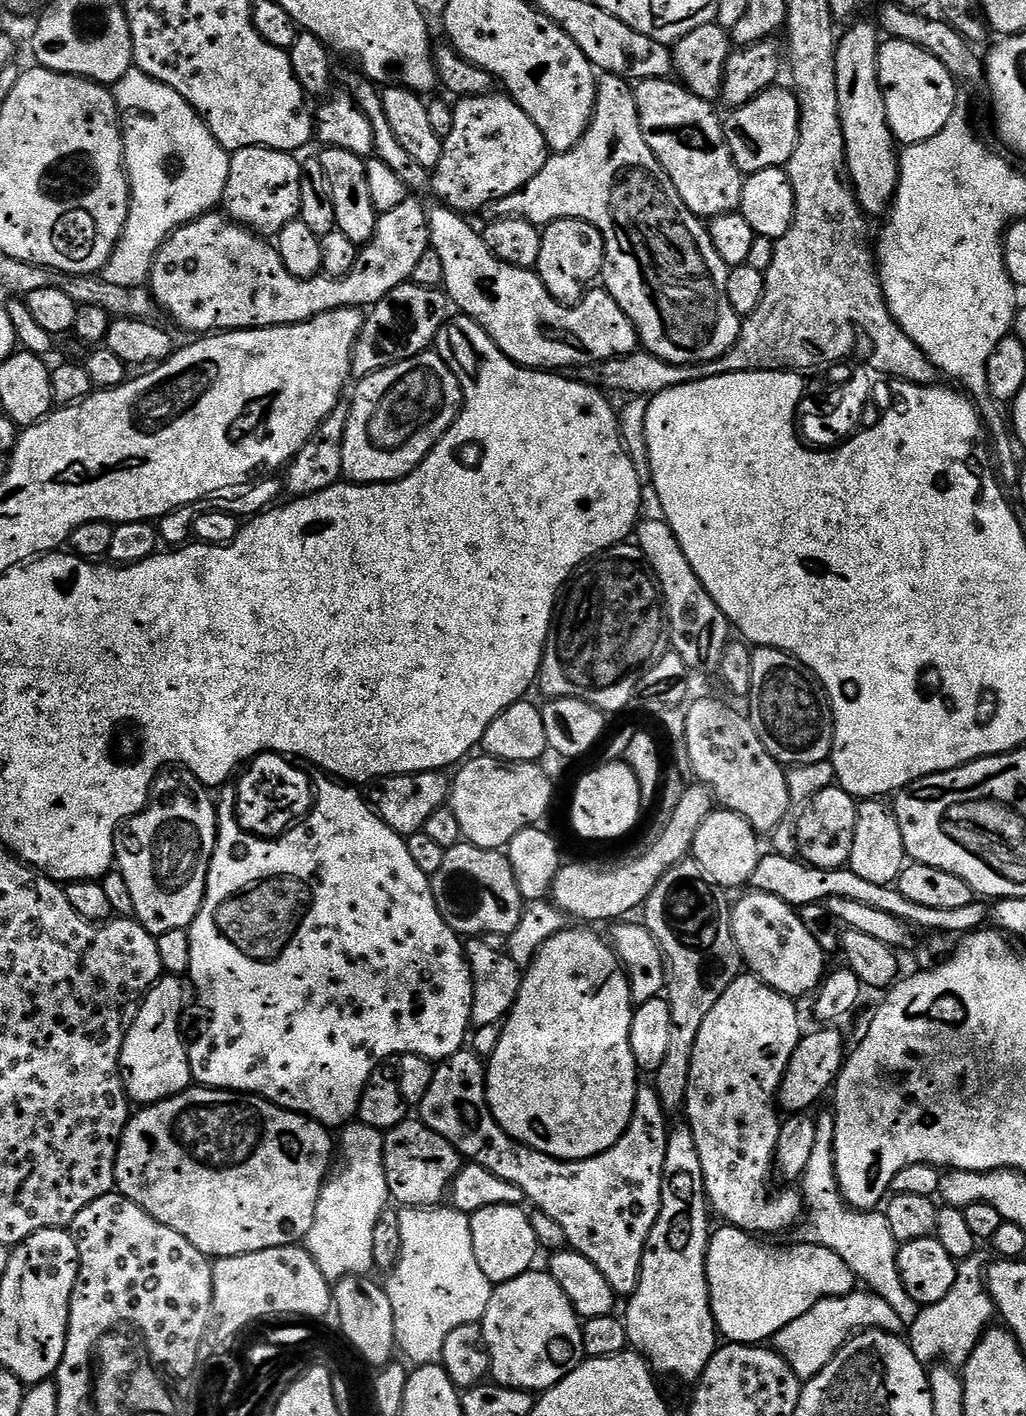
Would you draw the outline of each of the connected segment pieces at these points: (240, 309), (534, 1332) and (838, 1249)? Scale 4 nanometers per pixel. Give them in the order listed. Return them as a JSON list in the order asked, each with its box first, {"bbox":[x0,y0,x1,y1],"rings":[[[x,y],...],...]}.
[{"bbox":[150,199,430,334],"rings":[[[406,199],[402,206],[394,206],[394,210],[377,215],[372,239],[360,249],[358,266],[354,266],[352,273],[341,280],[331,280],[323,274],[303,280],[290,274],[275,243],[268,241],[267,244],[263,235],[213,210],[207,216],[199,216],[181,226],[160,247],[152,263],[150,291],[163,307],[165,304],[172,311],[173,318],[186,331],[196,332],[192,334],[219,334],[246,328],[281,328],[284,324],[307,324],[316,316],[339,308],[371,309],[372,305],[382,302],[390,290],[409,283],[414,274],[414,266],[418,266],[422,254],[430,250],[428,214],[425,205],[420,205],[416,200],[419,199]]]},{"bbox":[482,1271,586,1394],"rings":[[[526,1271],[518,1278],[493,1287],[490,1306],[486,1306],[482,1327],[492,1363],[491,1379],[507,1388],[520,1388],[524,1392],[543,1394],[558,1382],[562,1382],[562,1378],[573,1372],[586,1357],[582,1346],[582,1321],[570,1298],[562,1294],[562,1286],[558,1286],[558,1282],[554,1282],[554,1278],[547,1271],[536,1271]]]},{"bbox":[797,1108,921,1328],"rings":[[[831,1108],[817,1109],[815,1113],[815,1136],[813,1152],[810,1154],[809,1161],[806,1164],[806,1170],[800,1179],[800,1192],[805,1199],[805,1215],[804,1221],[797,1227],[797,1239],[801,1243],[816,1244],[823,1248],[834,1250],[836,1254],[851,1268],[857,1279],[869,1290],[876,1295],[882,1297],[886,1302],[890,1303],[898,1313],[898,1318],[906,1328],[912,1327],[917,1321],[920,1313],[921,1305],[914,1302],[906,1292],[906,1288],[902,1285],[901,1275],[898,1274],[897,1250],[899,1248],[894,1234],[891,1233],[890,1224],[886,1221],[883,1211],[873,1210],[871,1212],[863,1212],[859,1208],[849,1205],[843,1195],[840,1193],[840,1184],[837,1182],[836,1170],[836,1113]]]}]

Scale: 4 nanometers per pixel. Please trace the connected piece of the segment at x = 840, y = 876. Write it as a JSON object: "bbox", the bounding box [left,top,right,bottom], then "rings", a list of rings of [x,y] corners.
{"bbox":[750,854,990,934],"rings":[[[775,854],[761,855],[758,866],[754,870],[750,881],[751,887],[758,892],[774,894],[774,898],[782,898],[782,902],[791,904],[799,910],[807,904],[827,902],[837,896],[850,898],[850,902],[862,902],[862,906],[870,906],[873,910],[880,910],[882,914],[894,914],[909,929],[925,928],[928,932],[960,932],[971,934],[985,927],[989,923],[990,908],[984,902],[973,902],[970,906],[961,906],[958,910],[930,910],[928,906],[918,906],[910,902],[900,893],[899,887],[887,884],[878,886],[878,882],[866,882],[866,878],[858,878],[852,869],[843,868],[813,868],[812,865],[801,862],[796,858],[782,858]]]}

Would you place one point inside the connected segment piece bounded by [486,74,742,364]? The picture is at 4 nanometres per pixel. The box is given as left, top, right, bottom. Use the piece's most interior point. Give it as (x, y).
(660, 265)

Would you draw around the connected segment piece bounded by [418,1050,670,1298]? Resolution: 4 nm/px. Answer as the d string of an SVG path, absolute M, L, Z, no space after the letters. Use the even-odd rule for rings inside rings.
M471 1050L458 1051L436 1064L434 1082L430 1082L430 1090L426 1090L426 1098L422 1098L418 1106L418 1116L426 1126L430 1126L430 1130L434 1130L434 1134L442 1134L442 1138L446 1138L450 1146L457 1148L465 1161L490 1170L490 1174L506 1182L514 1182L514 1186L522 1190L529 1205L536 1204L532 1206L554 1218L554 1222L558 1222L558 1226L566 1230L568 1248L590 1258L590 1262L594 1262L594 1266L598 1266L598 1270L606 1274L606 1282L610 1282L617 1297L631 1297L640 1280L646 1242L650 1238L650 1230L654 1230L654 1222L658 1218L662 1202L662 1178L670 1116L664 1111L655 1087L637 1087L632 1123L618 1138L618 1142L610 1146L610 1150L585 1160L559 1160L506 1134L488 1105L488 1070L485 1057Z

